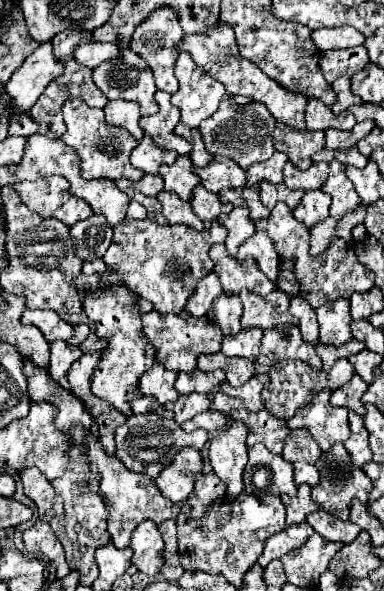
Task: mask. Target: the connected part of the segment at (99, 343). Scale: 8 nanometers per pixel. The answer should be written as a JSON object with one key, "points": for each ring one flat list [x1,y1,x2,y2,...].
{"points":[[88,322,88,326,90,326,90,336,80,344,80,350,82,352,98,352,98,350,104,350,108,346,108,342,104,338,98,338,96,336,94,322]]}

